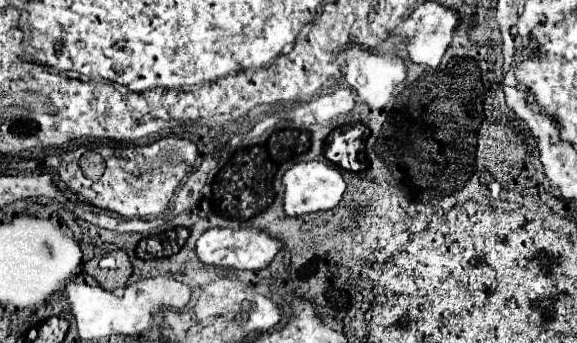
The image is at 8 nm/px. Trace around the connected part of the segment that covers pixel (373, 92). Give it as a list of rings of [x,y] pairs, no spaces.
[[[351,48],[343,68],[347,82],[369,108],[383,108],[393,92],[395,80],[405,80],[407,68],[399,56],[377,56]]]

